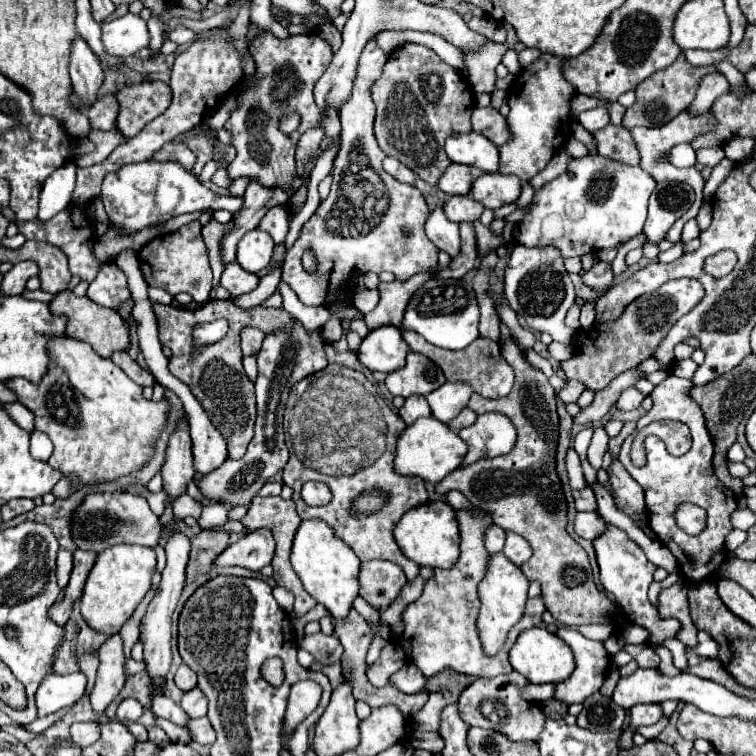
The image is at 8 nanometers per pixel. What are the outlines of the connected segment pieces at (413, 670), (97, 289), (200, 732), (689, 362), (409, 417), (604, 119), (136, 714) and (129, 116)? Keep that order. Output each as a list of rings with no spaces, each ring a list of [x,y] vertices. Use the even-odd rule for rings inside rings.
[[[405,665],[401,667],[393,677],[391,677],[391,683],[405,691],[405,693],[421,693],[421,691],[427,691],[427,677],[413,665]]]
[[[113,261],[103,263],[101,273],[97,273],[97,277],[91,281],[87,289],[87,297],[103,307],[117,309],[119,303],[131,297],[125,281],[125,273],[121,273],[121,269],[113,265]]]
[[[207,717],[203,719],[189,719],[189,725],[187,725],[187,731],[191,735],[191,741],[197,741],[201,745],[211,745],[215,741],[215,731],[209,723]]]
[[[685,359],[685,361],[677,361],[677,363],[675,363],[675,369],[673,369],[673,373],[675,373],[677,377],[691,379],[695,369],[697,369],[697,363],[695,363],[693,359]]]
[[[413,395],[409,399],[405,399],[405,405],[399,409],[399,415],[401,419],[411,425],[415,423],[419,417],[429,417],[431,415],[431,409],[429,409],[429,403],[425,397],[421,395]]]
[[[595,107],[595,109],[583,111],[577,119],[589,133],[595,133],[603,129],[605,125],[609,125],[609,111],[605,107]]]
[[[123,699],[123,701],[119,703],[119,707],[117,707],[117,719],[119,719],[121,723],[125,723],[125,725],[137,721],[137,719],[141,717],[141,713],[143,713],[143,707],[141,707],[141,703],[135,701],[135,699]]]
[[[141,81],[137,85],[125,85],[119,89],[119,117],[117,117],[117,127],[123,137],[135,137],[141,127],[145,127],[149,121],[159,117],[171,103],[171,87],[165,81]]]

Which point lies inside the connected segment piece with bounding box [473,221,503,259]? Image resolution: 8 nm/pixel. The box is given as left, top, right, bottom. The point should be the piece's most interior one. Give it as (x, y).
(486, 240)

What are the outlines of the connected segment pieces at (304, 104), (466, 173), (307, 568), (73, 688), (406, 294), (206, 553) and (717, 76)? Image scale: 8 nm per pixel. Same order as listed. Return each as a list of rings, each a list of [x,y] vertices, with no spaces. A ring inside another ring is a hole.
[[[265,33],[253,43],[251,53],[257,63],[259,83],[257,87],[249,89],[243,95],[241,107],[235,109],[225,123],[225,129],[233,137],[231,145],[237,151],[237,157],[227,167],[227,175],[231,181],[237,177],[255,177],[265,187],[289,189],[289,183],[295,173],[295,147],[301,133],[305,133],[307,129],[325,125],[327,135],[331,137],[331,135],[337,135],[341,129],[339,115],[333,113],[329,115],[329,119],[323,121],[321,111],[317,109],[313,99],[315,81],[321,77],[321,73],[325,73],[333,57],[331,45],[315,33],[293,35],[285,41],[277,39],[271,33]],[[287,111],[301,113],[301,125],[291,135],[285,135],[279,131],[279,119]],[[333,121],[337,121],[337,129],[333,129]]]
[[[451,163],[449,169],[445,171],[445,175],[441,177],[439,181],[439,189],[443,193],[447,193],[449,197],[451,195],[469,195],[471,191],[471,185],[477,177],[481,177],[483,173],[477,169],[477,167],[467,167],[467,165],[457,165],[457,163]]]
[[[321,519],[301,521],[293,541],[291,565],[299,575],[303,587],[311,593],[311,597],[315,597],[317,603],[325,605],[335,619],[347,617],[349,609],[353,607],[353,599],[359,595],[357,573],[361,561],[351,549],[347,549],[347,545],[343,545],[343,541],[339,541],[339,537],[325,521]]]
[[[83,673],[73,675],[47,675],[35,695],[37,705],[37,717],[45,717],[51,713],[57,713],[63,707],[73,705],[85,691],[87,677]]]
[[[417,273],[409,277],[409,281],[391,281],[391,283],[381,283],[379,285],[379,305],[365,315],[365,325],[369,331],[383,327],[383,325],[393,325],[401,327],[403,321],[403,311],[411,299],[411,295],[427,281],[433,279],[433,273]]]
[[[201,531],[191,541],[191,557],[187,565],[187,579],[195,579],[211,569],[215,557],[229,545],[227,531]]]
[[[719,71],[707,73],[707,75],[701,79],[699,89],[697,89],[697,97],[695,97],[695,101],[691,103],[689,109],[691,109],[691,111],[697,111],[697,113],[703,113],[703,111],[711,109],[713,101],[715,101],[719,95],[727,93],[727,91],[729,91],[729,83],[727,83],[727,79],[725,79],[723,73],[719,73]]]

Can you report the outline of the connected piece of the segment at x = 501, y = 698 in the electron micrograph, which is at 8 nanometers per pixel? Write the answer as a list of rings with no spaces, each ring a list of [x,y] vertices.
[[[511,671],[507,675],[497,675],[493,679],[477,679],[459,695],[459,715],[471,727],[495,729],[507,735],[511,741],[537,741],[545,723],[545,715],[539,703],[531,703],[521,699],[519,691],[527,685],[527,679]]]

